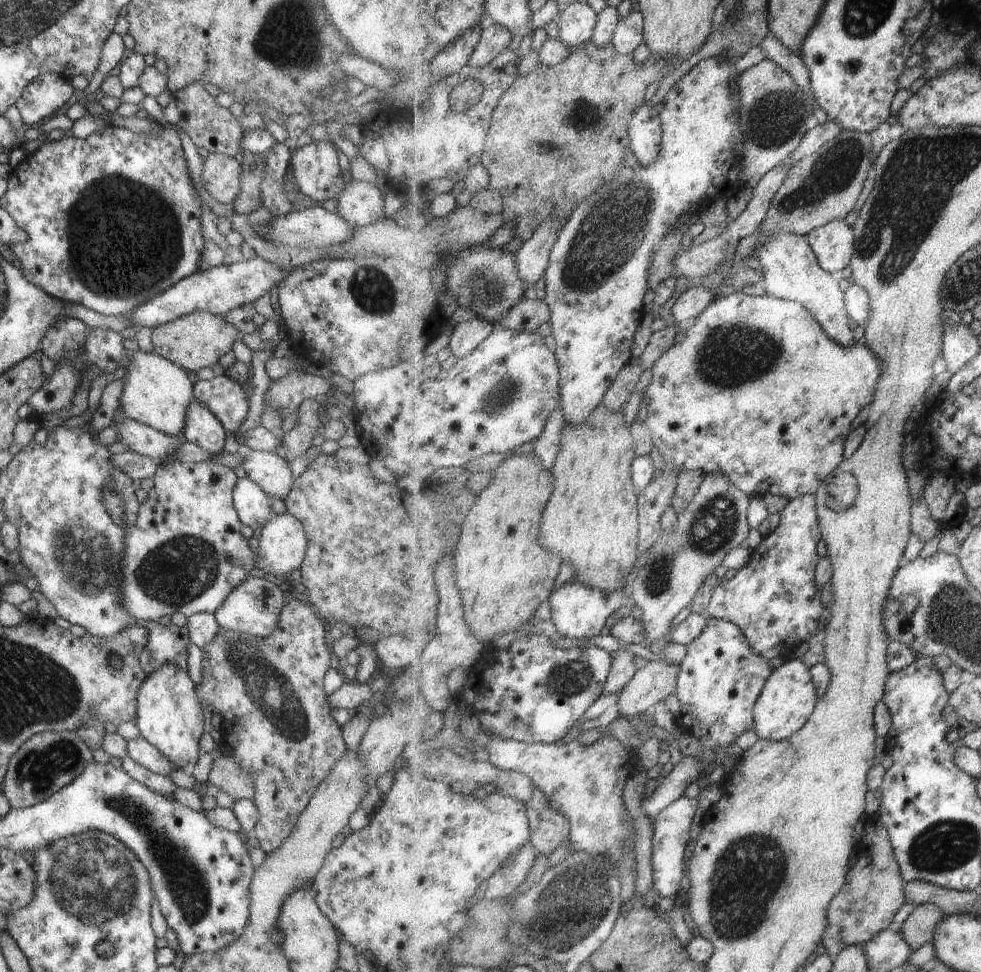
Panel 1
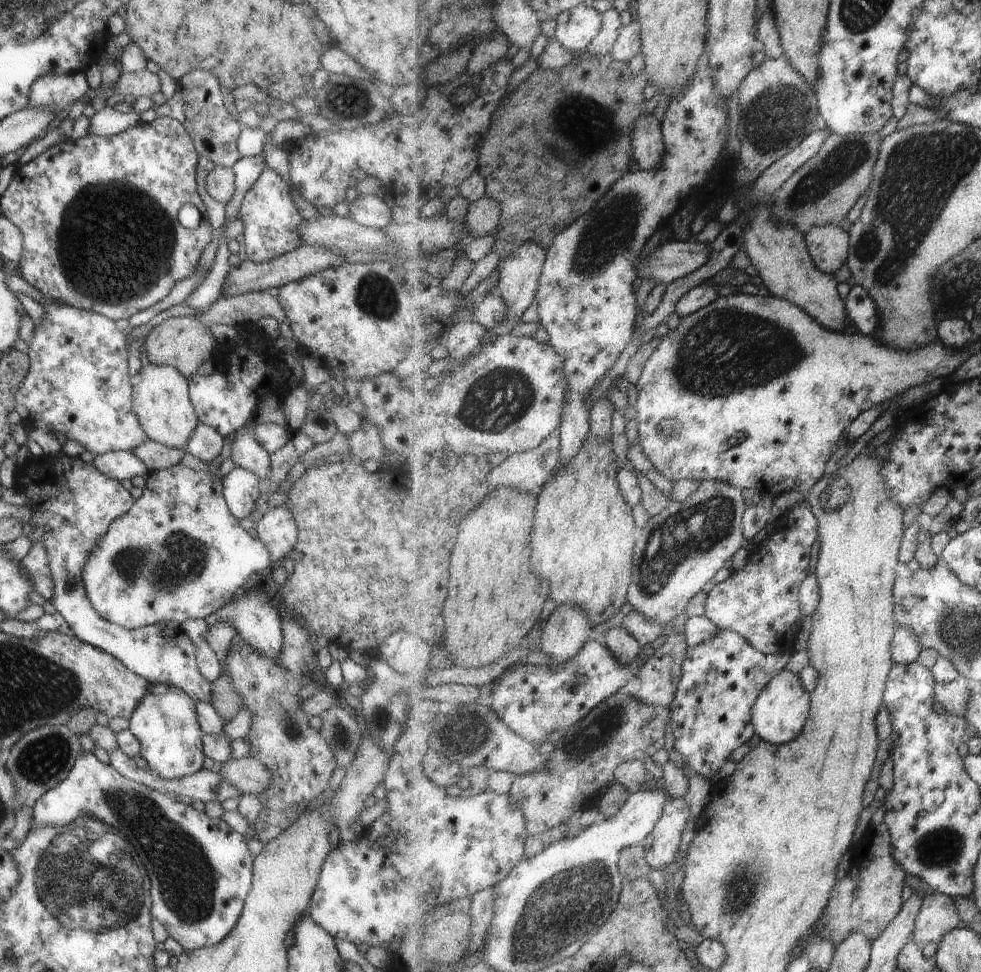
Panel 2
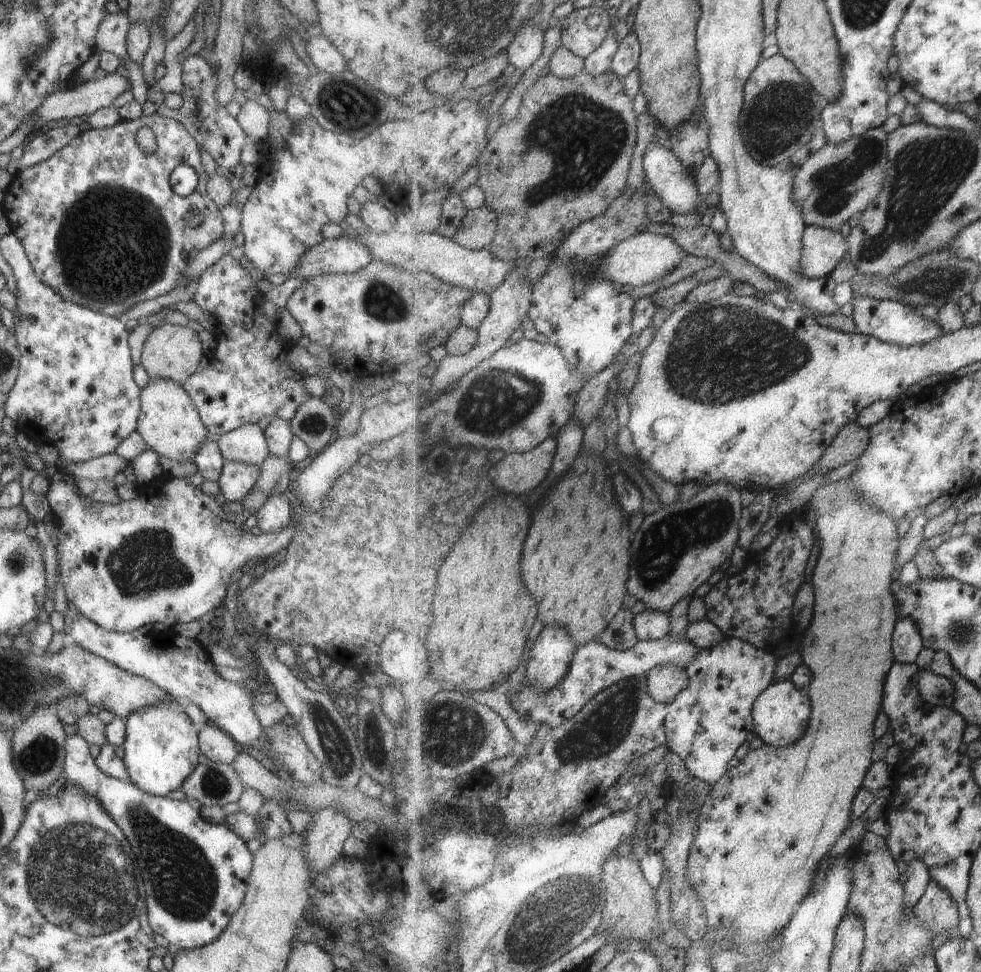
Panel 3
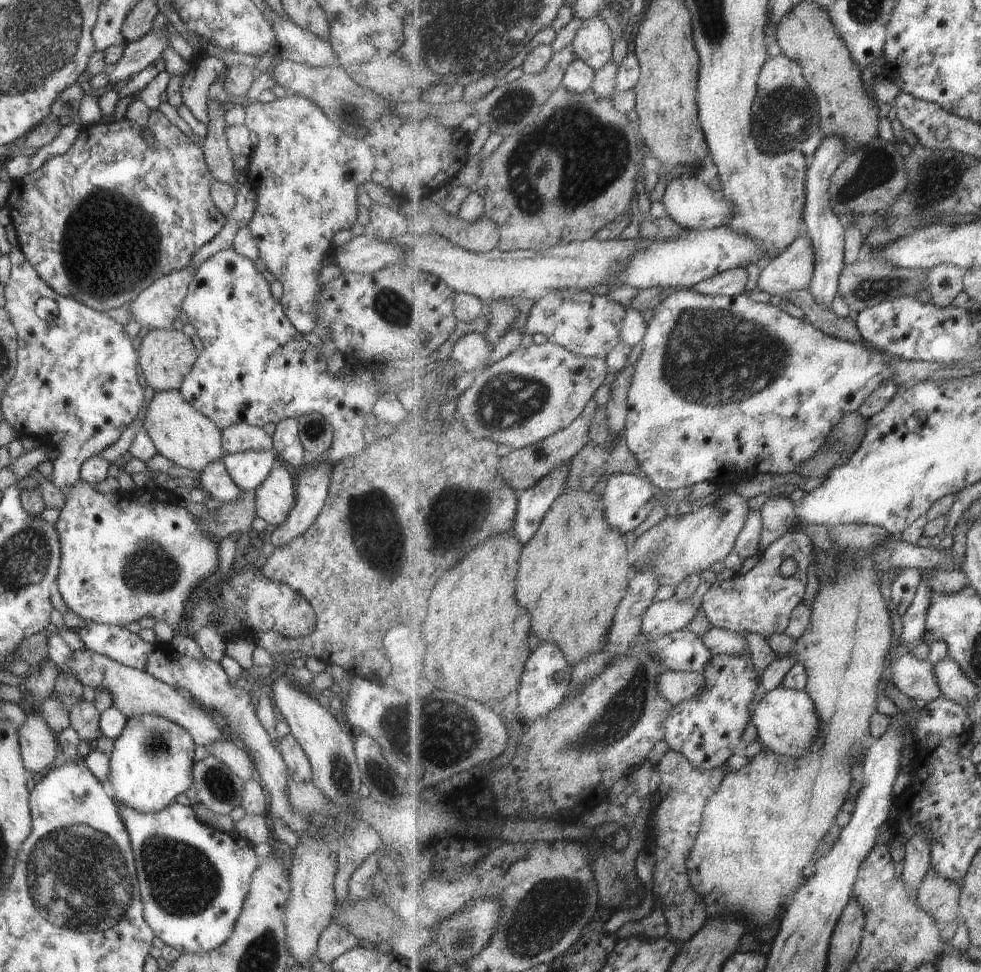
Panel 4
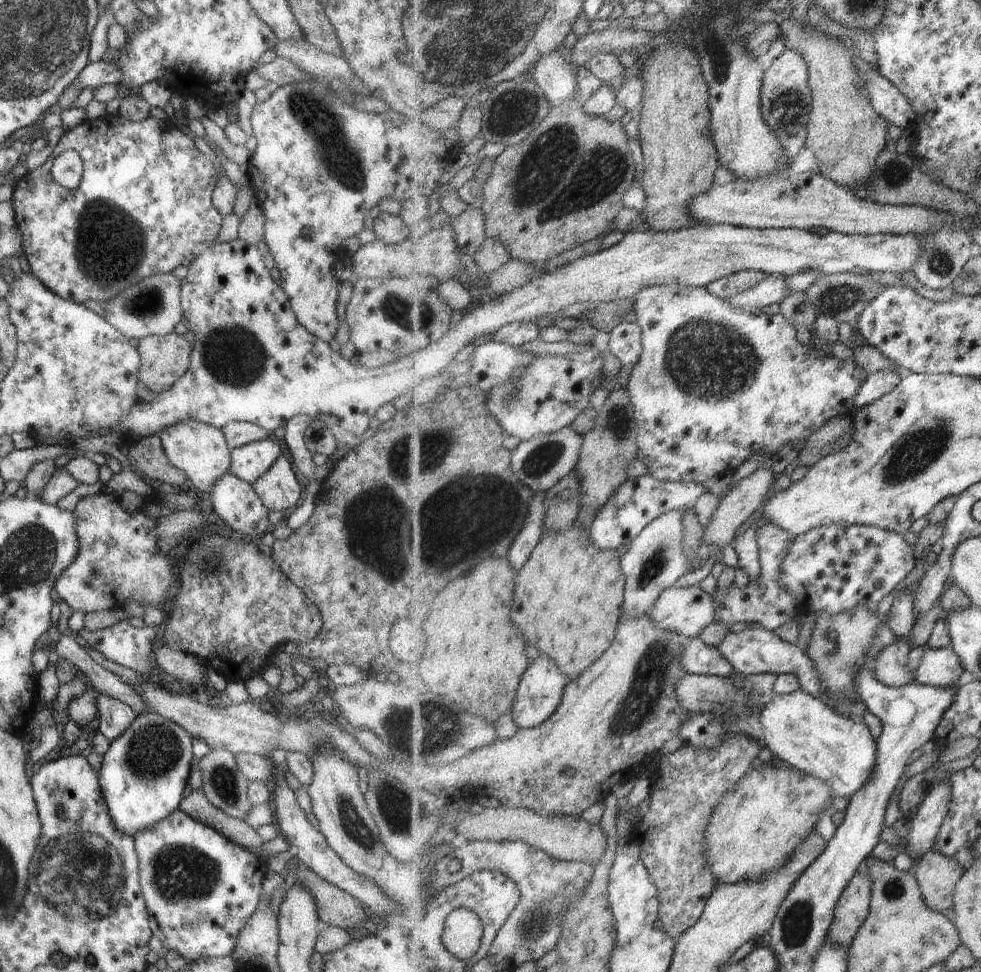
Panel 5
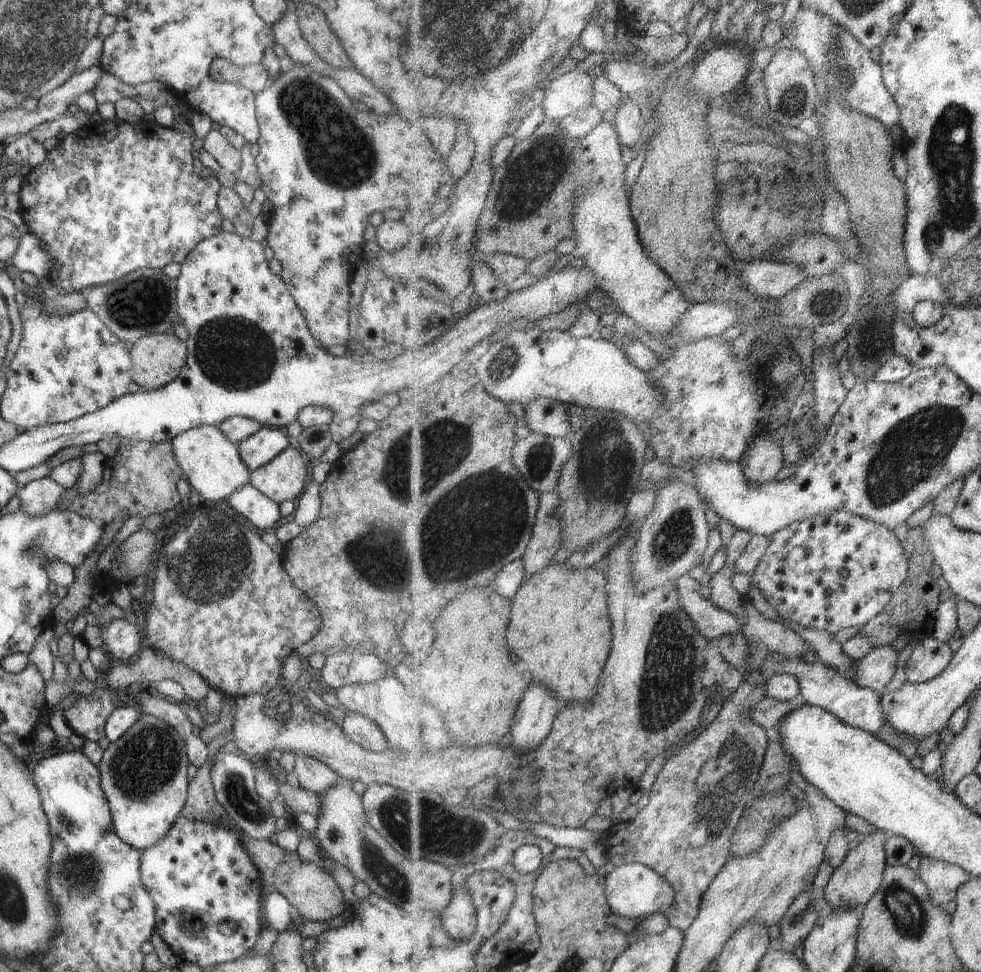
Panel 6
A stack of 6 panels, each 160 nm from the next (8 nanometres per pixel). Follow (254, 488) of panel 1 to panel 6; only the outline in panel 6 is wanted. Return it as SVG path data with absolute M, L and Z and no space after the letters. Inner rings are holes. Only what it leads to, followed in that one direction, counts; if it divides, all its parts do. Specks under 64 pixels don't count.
M261 426L257 432L238 442L237 448L241 460L251 472L275 458L281 450L289 446L287 435L280 432L281 428Z

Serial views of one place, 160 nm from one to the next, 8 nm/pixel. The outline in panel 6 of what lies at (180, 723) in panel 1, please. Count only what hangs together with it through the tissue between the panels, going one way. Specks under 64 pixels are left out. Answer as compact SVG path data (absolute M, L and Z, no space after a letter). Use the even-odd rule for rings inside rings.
M141 713L117 740L109 742L97 766L113 830L123 842L142 852L167 834L186 800L187 764L183 738L149 714Z

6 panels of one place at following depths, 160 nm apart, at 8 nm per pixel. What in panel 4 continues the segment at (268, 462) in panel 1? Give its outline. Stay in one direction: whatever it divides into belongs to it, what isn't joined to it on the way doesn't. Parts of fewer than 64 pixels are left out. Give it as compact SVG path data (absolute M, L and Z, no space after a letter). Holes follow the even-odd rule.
M237 423L221 430L221 454L242 453L243 451L269 451L272 438L262 427Z

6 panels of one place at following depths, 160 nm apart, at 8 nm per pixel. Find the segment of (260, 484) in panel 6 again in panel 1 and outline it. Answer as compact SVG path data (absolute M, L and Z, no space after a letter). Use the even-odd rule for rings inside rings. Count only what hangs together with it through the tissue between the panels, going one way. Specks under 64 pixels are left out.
M289 513L276 515L262 527L258 537L258 545L254 551L254 566L265 574L288 578L295 568L299 568L305 554L306 538L301 523Z

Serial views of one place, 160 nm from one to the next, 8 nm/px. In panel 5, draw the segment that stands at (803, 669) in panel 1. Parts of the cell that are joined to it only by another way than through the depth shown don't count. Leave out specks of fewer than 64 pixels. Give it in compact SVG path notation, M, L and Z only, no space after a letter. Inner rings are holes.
M799 688L788 695L774 694L769 704L765 705L758 717L762 724L762 732L766 747L774 754L775 759L793 765L804 773L823 779L834 790L834 796L850 798L868 783L871 773L876 767L876 738L865 722L849 718L841 712L835 712L821 698L813 696Z

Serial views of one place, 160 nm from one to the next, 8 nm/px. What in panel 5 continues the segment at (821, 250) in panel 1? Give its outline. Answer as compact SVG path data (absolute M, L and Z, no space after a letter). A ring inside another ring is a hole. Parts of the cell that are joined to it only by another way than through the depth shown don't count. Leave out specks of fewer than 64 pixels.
M766 273L759 284L726 301L746 311L759 312L760 308L765 308L769 304L779 304L785 300L787 294L789 294L789 284L785 282L785 276L779 273Z

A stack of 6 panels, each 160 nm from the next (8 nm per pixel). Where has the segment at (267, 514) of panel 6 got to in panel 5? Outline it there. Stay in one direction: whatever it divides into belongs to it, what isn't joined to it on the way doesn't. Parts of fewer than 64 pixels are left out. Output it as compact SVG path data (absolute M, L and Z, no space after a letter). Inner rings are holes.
M231 473L221 475L207 492L212 505L211 513L219 516L237 535L251 536L255 540L269 525L267 512L252 485Z

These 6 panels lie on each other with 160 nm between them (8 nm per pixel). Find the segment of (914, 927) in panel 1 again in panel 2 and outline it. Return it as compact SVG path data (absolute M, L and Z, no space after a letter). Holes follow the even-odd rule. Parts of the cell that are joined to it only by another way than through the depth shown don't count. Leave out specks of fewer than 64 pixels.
M933 893L924 899L916 918L913 940L920 947L931 941L939 944L951 929L962 925L955 901L943 893Z

